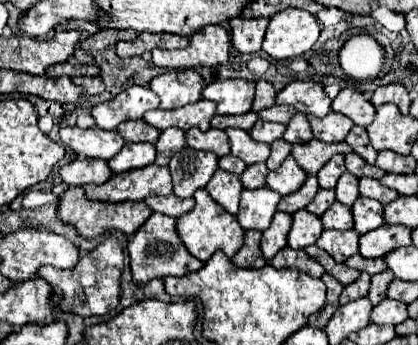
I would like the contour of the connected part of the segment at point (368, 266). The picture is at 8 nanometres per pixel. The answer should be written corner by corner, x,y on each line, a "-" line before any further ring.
360,254
350,256
350,258
346,260
346,264
348,264
350,268
356,268
356,270
368,272
368,274
378,274
378,272
382,272
382,270
388,268
382,258
364,258
364,256
360,256

